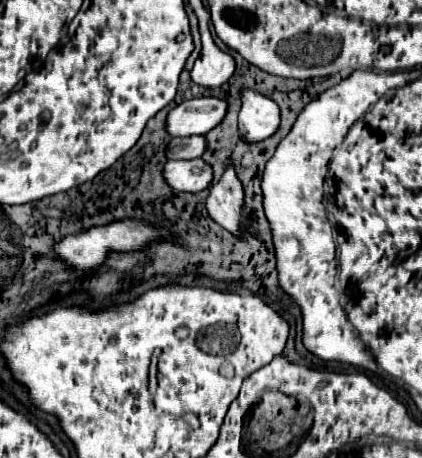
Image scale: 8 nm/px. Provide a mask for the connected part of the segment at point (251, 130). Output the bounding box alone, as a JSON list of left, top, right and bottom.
[239,89,279,143]

